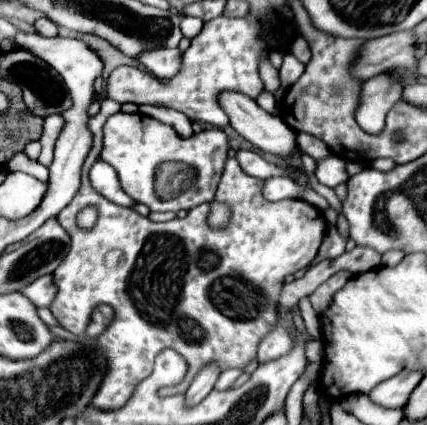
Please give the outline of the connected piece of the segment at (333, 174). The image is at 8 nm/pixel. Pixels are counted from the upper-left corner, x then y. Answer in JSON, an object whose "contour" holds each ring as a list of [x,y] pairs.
{"contour":[[[334,154],[320,160],[316,164],[314,174],[316,174],[320,184],[330,186],[330,188],[336,188],[338,184],[342,184],[342,182],[346,182],[350,178],[348,172],[346,172],[346,160],[340,160],[340,156],[334,156]]]}

